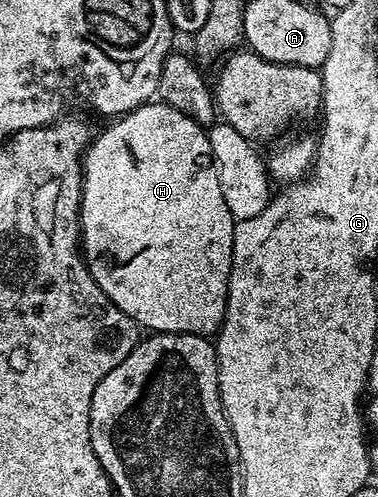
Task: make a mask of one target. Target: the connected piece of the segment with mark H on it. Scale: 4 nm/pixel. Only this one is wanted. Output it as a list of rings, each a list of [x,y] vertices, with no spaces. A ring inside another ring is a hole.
[[[155,99],[133,111],[124,113],[112,120],[108,129],[94,134],[93,140],[83,154],[83,190],[79,204],[79,232],[81,234],[81,256],[87,270],[93,275],[97,287],[125,315],[135,320],[136,325],[151,333],[197,333],[215,335],[223,325],[227,306],[227,284],[231,274],[231,256],[233,255],[233,235],[236,220],[225,205],[218,182],[217,167],[213,151],[210,150],[208,130],[199,125],[189,115],[174,110],[173,107]]]

